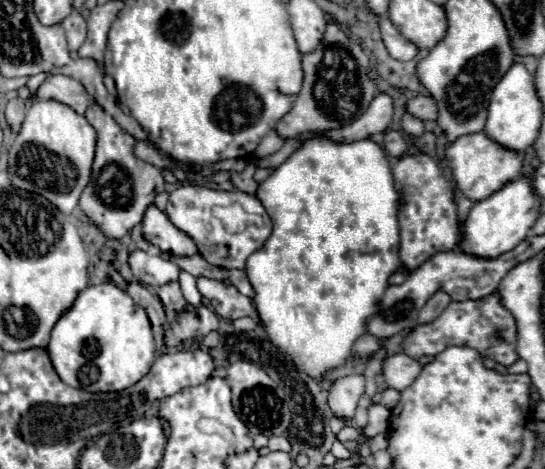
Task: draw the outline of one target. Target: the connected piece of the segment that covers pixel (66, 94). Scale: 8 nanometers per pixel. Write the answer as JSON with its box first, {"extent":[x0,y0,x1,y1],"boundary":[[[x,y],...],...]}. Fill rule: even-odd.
{"extent":[36,76,92,114],"boundary":[[[48,76],[38,92],[36,92],[38,100],[56,100],[62,104],[68,104],[70,108],[74,108],[78,114],[84,114],[86,108],[92,104],[92,96],[84,90],[84,86],[78,80],[72,80],[70,76]]]}

